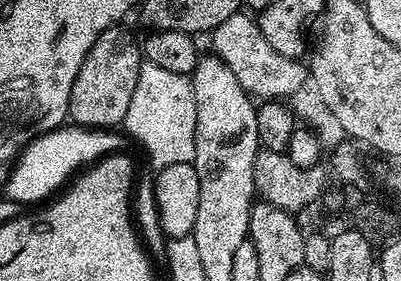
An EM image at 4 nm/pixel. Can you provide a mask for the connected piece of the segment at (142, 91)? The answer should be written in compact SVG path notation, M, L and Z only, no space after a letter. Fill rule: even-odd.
M144 63L140 66L140 74L138 75L138 87L134 87L134 99L130 99L130 111L126 115L123 128L128 129L127 136L137 141L142 148L148 152L148 157L153 161L156 167L170 167L170 163L193 163L195 159L195 103L194 103L194 91L192 90L192 83L188 77L182 75L174 75L174 71L165 71L163 67L154 67L153 65Z

